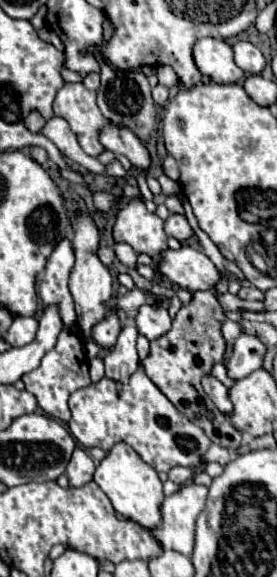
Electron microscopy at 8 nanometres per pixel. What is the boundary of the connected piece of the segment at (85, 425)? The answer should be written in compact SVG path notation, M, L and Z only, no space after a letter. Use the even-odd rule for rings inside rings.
M147 338L137 340L139 368L131 374L127 384L115 382L111 378L101 378L83 390L77 390L69 398L71 420L69 430L83 444L83 448L103 448L105 452L115 446L115 442L127 442L155 472L169 472L173 466L187 466L191 470L203 468L203 456L211 446L211 440L199 426L195 426L187 416L183 416L167 396L147 378L141 360L149 354ZM177 438L185 438L185 448L177 444Z

